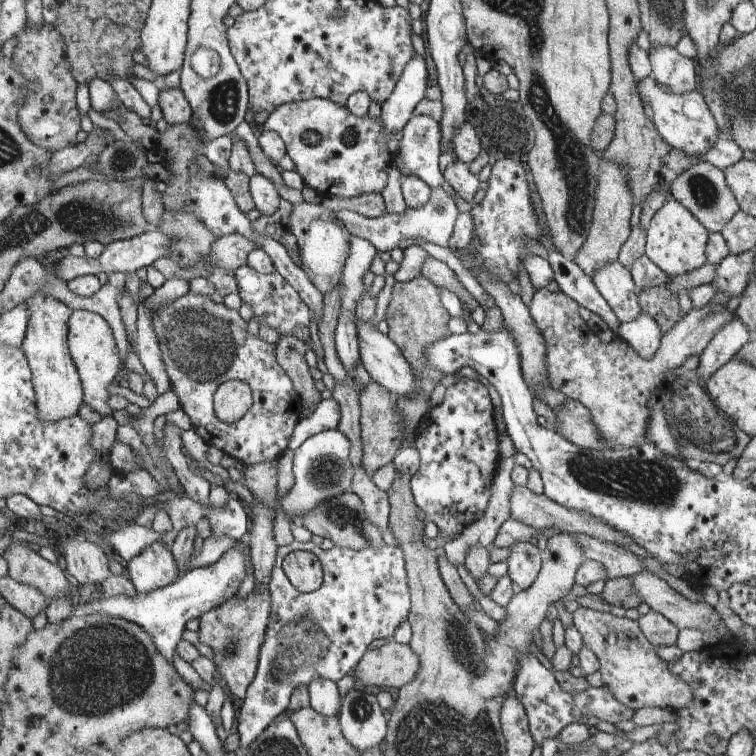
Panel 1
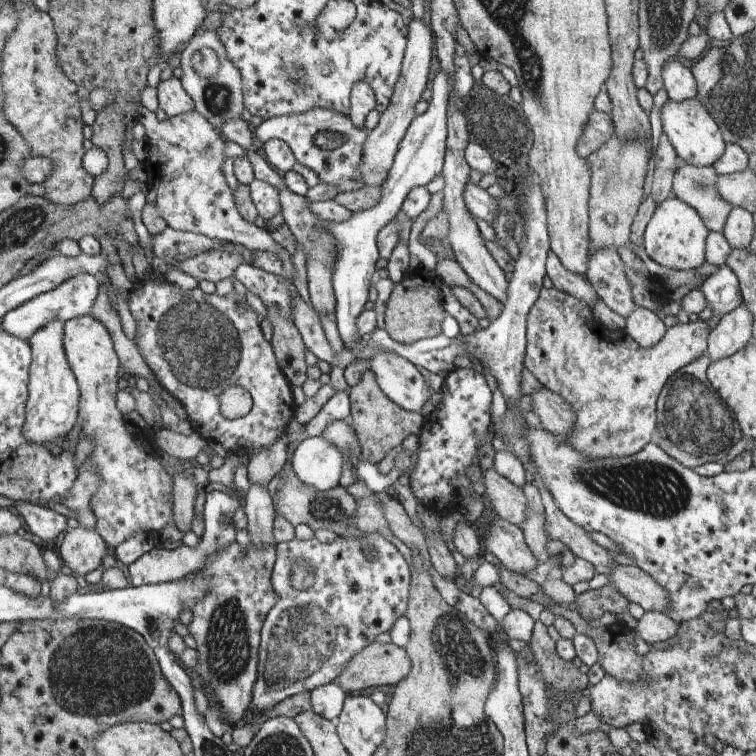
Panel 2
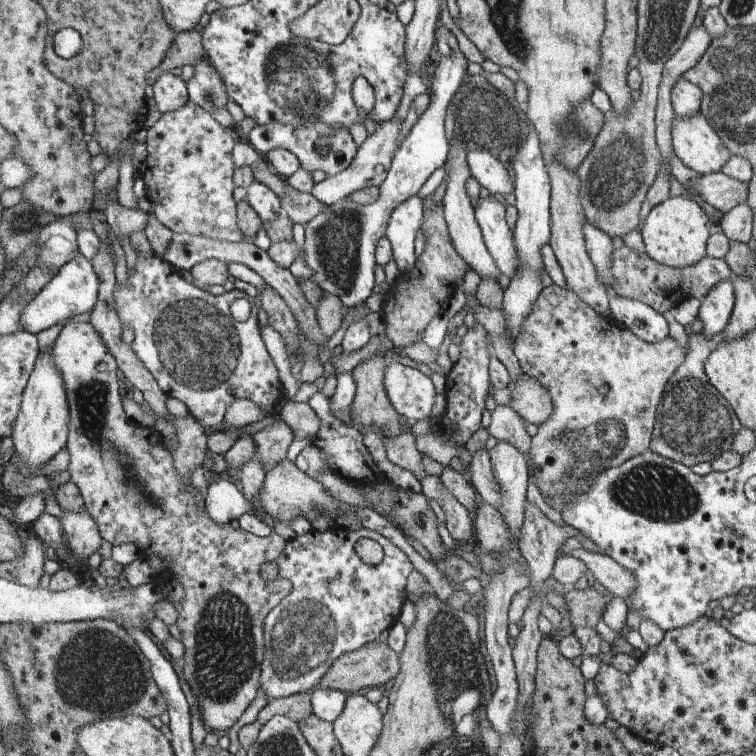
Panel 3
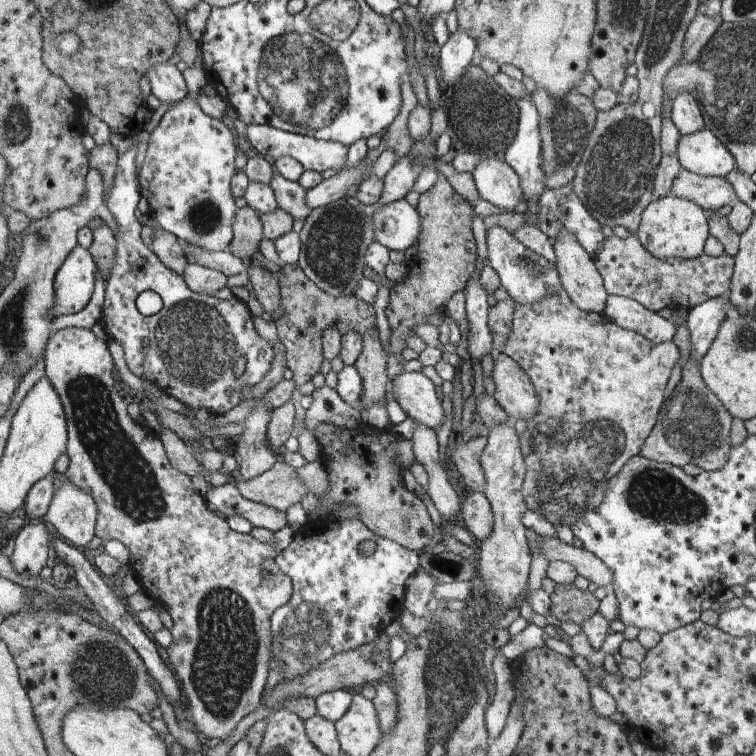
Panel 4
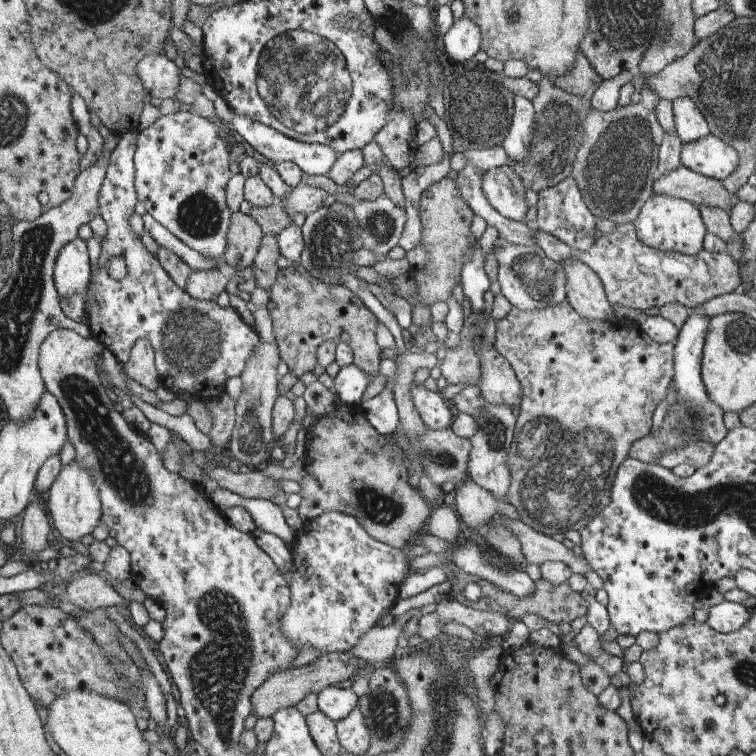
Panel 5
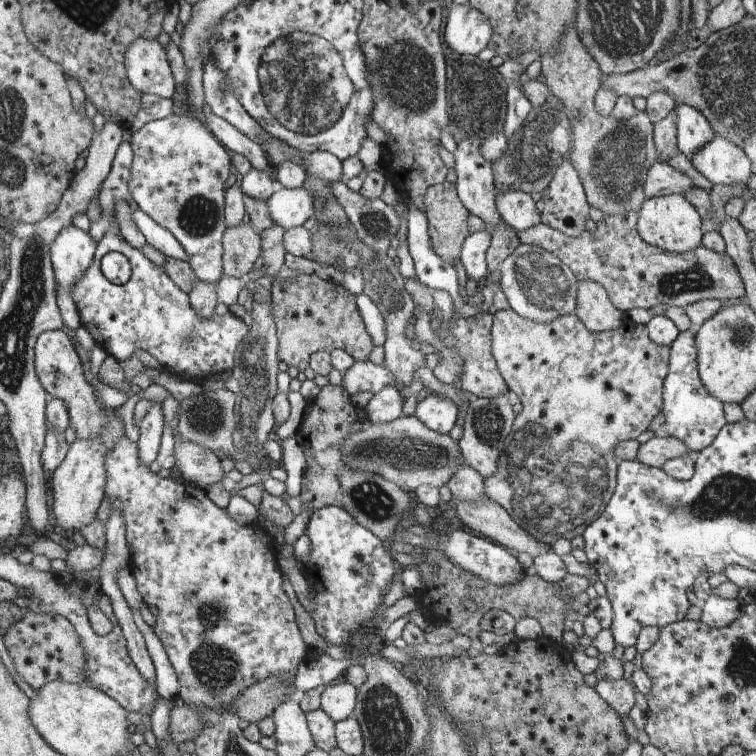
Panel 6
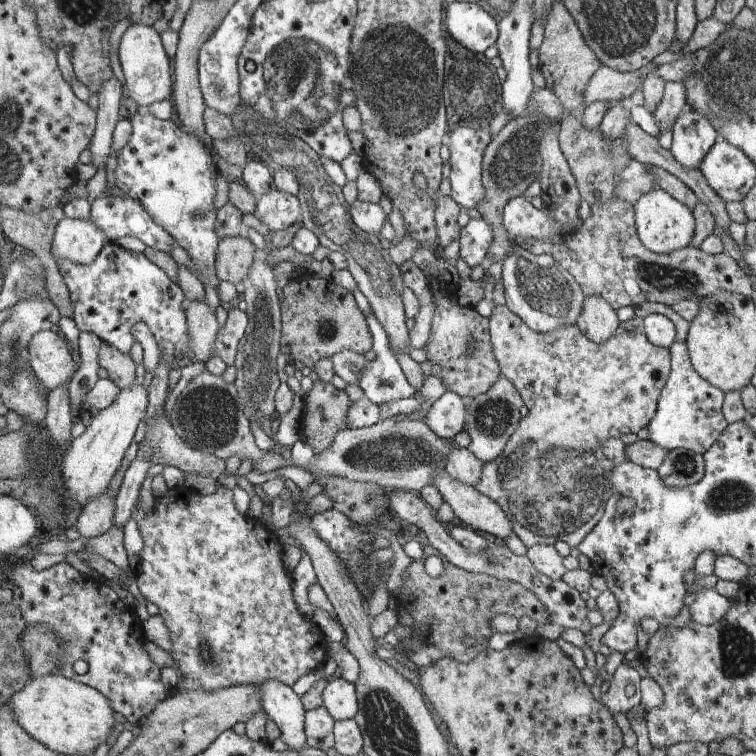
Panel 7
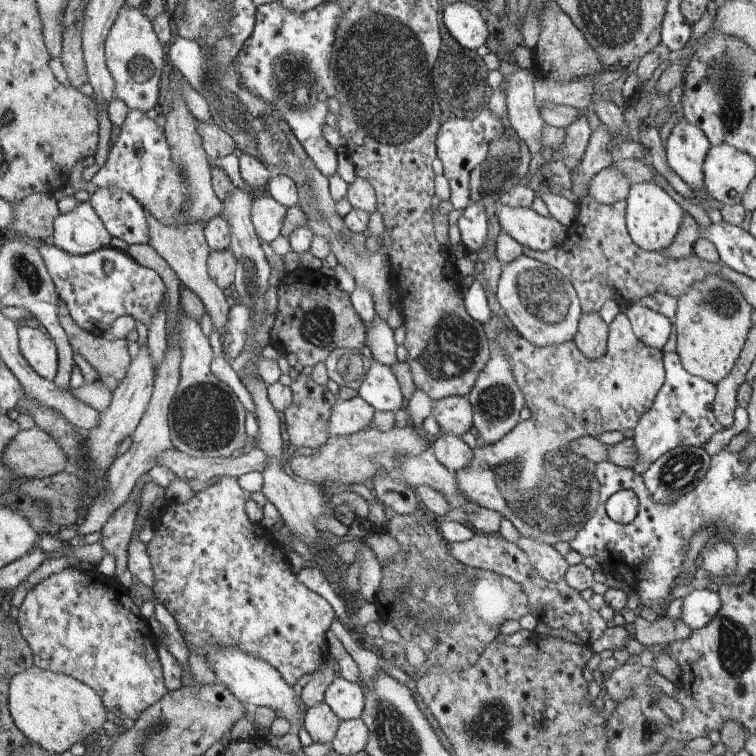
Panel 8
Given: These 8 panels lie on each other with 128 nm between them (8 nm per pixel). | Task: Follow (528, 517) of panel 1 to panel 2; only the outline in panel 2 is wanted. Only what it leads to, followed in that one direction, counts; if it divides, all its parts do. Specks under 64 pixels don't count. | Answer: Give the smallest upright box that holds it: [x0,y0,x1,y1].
[483,469,527,527]

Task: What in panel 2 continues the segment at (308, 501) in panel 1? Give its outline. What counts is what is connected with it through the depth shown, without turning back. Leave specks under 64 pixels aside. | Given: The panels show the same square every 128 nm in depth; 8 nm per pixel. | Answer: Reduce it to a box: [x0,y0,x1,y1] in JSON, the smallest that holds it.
[291,436,343,491]

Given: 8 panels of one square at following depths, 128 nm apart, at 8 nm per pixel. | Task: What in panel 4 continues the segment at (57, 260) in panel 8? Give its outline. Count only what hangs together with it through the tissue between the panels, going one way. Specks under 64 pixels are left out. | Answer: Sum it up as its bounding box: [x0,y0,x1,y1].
[100,137,272,418]

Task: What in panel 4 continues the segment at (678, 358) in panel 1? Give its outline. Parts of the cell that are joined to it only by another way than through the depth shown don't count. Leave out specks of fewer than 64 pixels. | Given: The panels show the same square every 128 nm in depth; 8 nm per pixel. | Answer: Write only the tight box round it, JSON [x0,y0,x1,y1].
[502,292,680,526]

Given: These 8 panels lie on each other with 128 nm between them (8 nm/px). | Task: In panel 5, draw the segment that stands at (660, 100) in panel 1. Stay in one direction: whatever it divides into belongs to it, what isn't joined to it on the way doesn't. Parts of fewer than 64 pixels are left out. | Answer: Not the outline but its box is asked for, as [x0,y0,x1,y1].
[681,133,740,181]

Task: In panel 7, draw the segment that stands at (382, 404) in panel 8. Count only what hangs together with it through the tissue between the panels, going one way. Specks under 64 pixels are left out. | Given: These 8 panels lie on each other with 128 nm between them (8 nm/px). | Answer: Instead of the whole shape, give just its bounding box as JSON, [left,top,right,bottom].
[358,314,418,405]

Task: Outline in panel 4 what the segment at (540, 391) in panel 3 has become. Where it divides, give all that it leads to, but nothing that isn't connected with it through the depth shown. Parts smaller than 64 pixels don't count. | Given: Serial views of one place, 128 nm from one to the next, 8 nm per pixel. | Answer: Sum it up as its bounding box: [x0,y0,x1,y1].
[492,353,539,422]

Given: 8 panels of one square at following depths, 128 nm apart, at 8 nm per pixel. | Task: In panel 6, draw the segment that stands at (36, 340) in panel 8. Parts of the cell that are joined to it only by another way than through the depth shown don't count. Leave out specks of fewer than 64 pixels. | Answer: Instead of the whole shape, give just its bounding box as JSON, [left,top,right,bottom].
[35,330,108,440]

